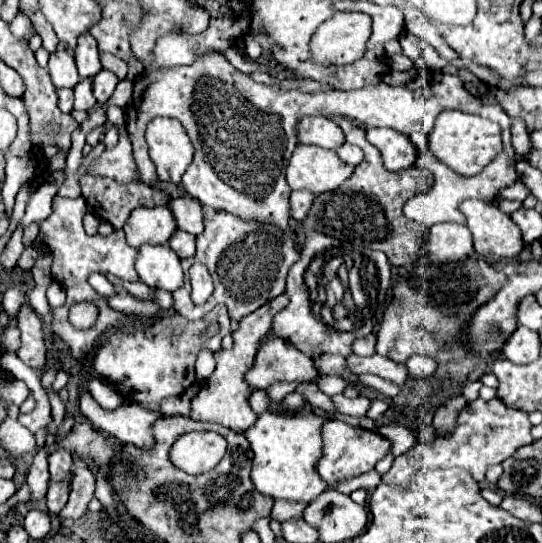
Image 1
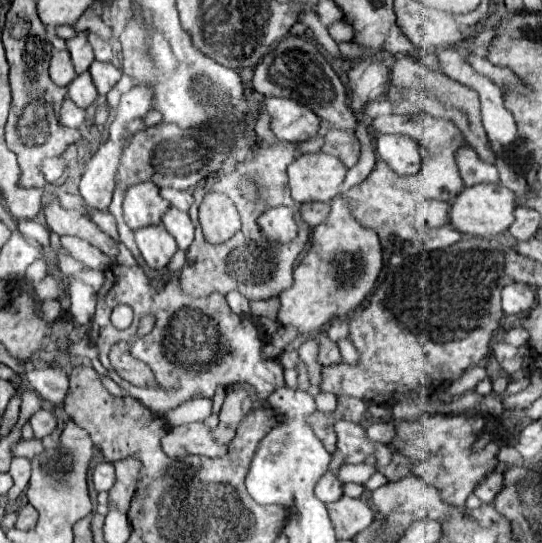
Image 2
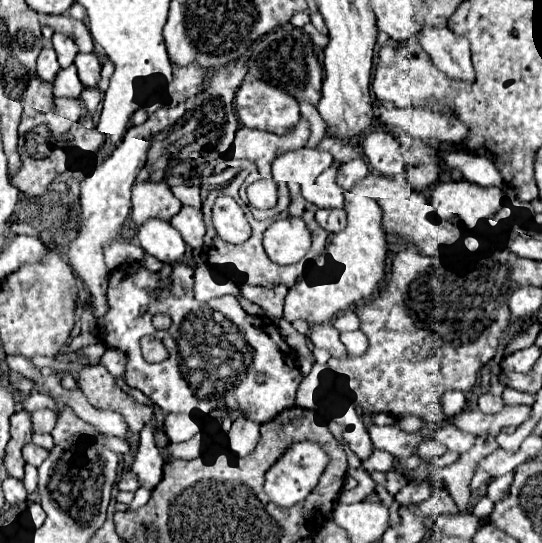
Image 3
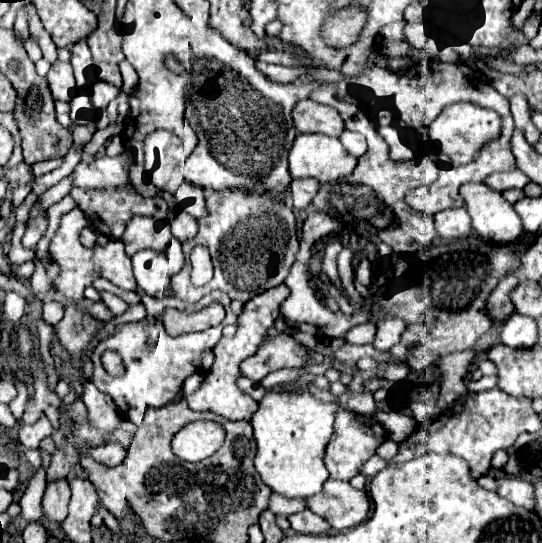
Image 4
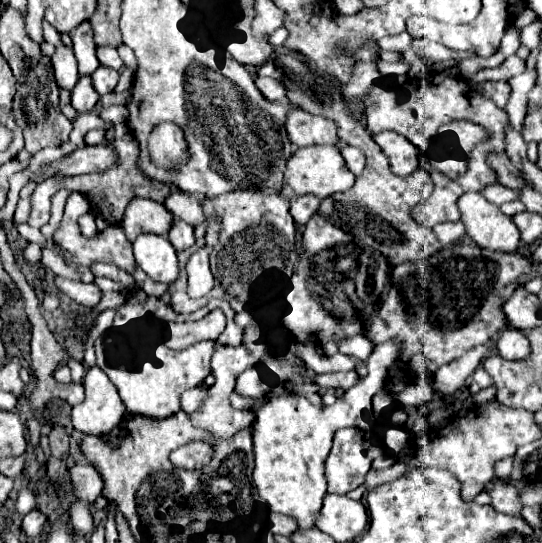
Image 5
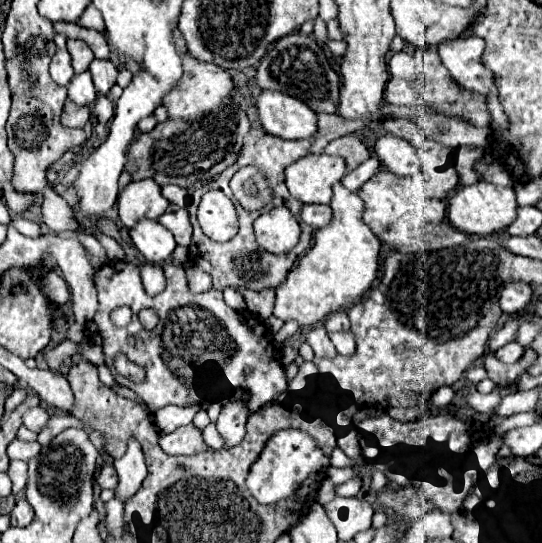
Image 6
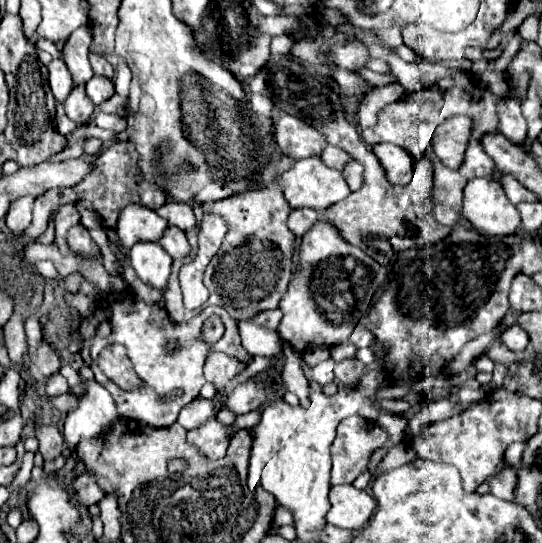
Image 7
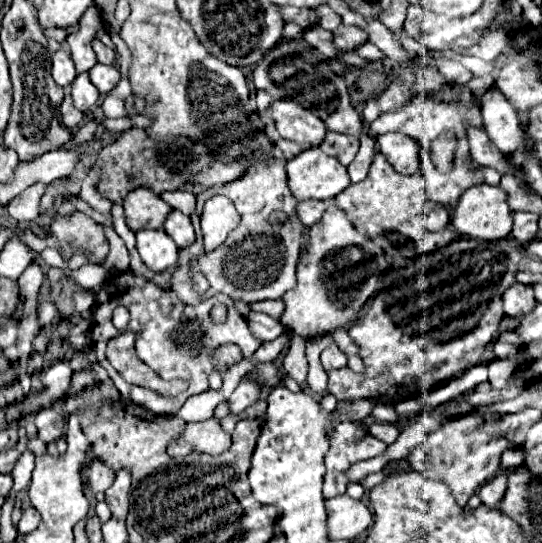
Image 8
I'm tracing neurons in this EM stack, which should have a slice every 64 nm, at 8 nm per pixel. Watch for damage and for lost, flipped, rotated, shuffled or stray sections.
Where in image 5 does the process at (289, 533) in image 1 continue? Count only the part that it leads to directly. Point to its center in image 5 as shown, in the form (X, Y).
(316, 540)

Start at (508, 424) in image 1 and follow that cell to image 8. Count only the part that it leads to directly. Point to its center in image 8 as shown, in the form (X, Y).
(466, 453)

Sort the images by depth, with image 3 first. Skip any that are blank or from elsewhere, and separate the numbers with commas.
3, 6, 2, 8, 7, 5, 4, 1

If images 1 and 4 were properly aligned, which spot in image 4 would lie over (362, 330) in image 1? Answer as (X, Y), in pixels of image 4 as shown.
(364, 317)

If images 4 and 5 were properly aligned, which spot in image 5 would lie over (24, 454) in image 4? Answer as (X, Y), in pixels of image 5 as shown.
(26, 441)

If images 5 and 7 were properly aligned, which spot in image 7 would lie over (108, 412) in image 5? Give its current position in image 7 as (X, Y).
(103, 423)

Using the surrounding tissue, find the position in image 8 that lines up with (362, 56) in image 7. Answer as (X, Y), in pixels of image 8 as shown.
(367, 45)

